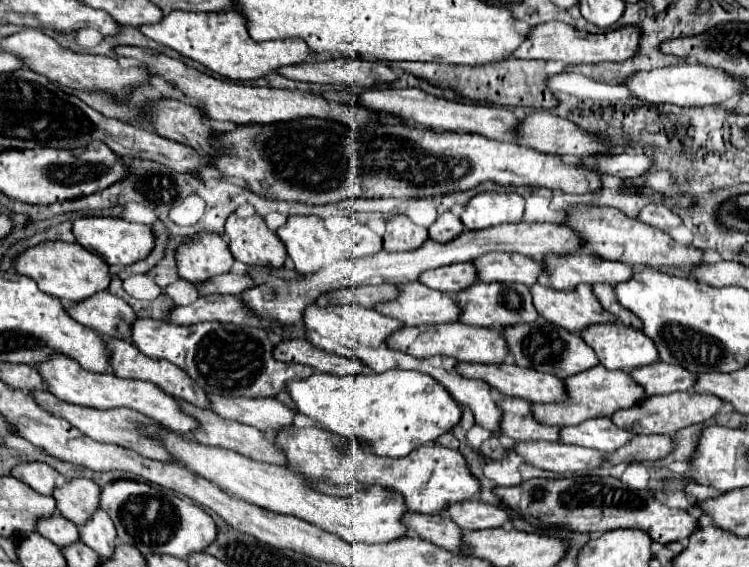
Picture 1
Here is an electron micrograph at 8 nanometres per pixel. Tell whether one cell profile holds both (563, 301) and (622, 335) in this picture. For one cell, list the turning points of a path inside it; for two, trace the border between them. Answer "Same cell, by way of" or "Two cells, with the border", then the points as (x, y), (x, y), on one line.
Two cells, with the border (578, 334), (587, 326), (604, 323), (615, 323), (616, 321)

